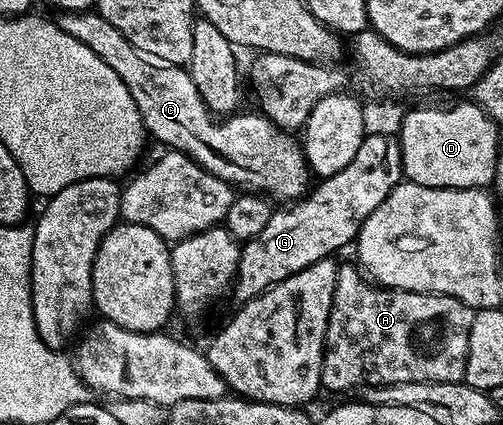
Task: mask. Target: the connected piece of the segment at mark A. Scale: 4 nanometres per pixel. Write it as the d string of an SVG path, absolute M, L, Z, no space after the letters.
M341 263L336 269L334 302L324 335L321 385L327 391L329 388L332 392L348 392L351 388L360 390L373 384L398 382L461 383L466 370L470 322L474 322L474 309L453 296L379 287L369 282L355 263L352 264Z

